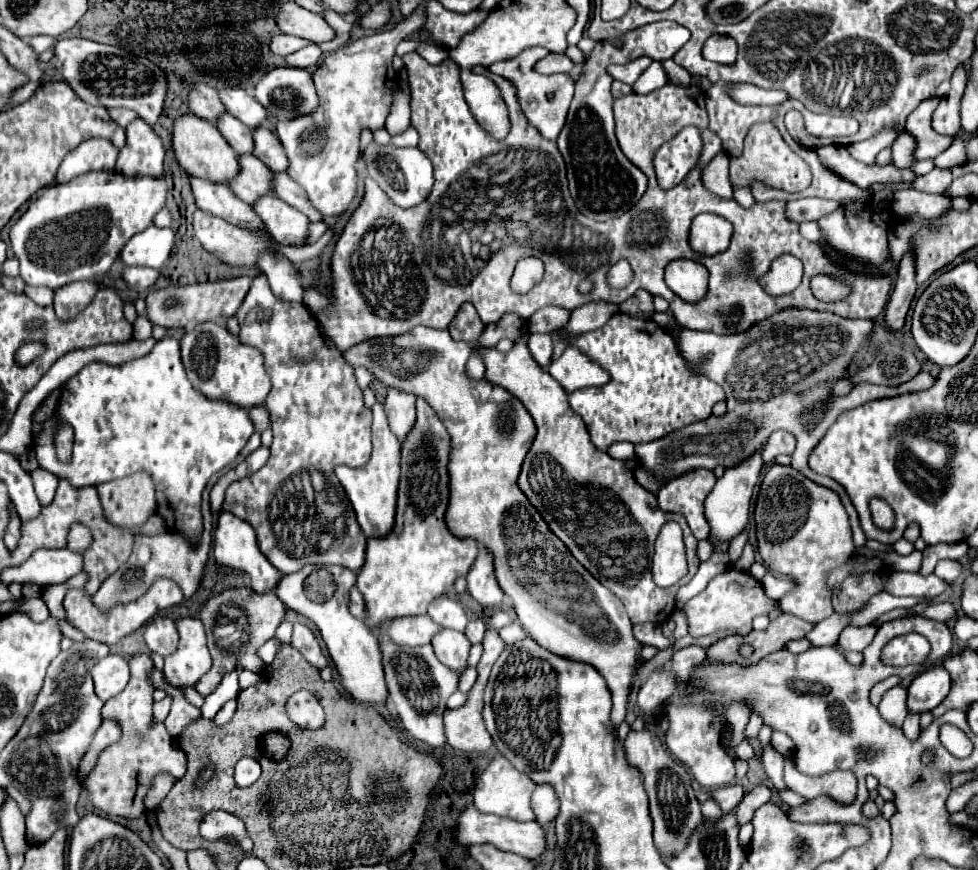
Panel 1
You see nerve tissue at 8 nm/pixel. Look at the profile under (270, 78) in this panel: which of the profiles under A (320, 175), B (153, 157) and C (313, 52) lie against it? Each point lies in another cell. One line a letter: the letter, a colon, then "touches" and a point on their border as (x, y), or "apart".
A: touches (306, 114)
B: apart
C: touches (295, 66)

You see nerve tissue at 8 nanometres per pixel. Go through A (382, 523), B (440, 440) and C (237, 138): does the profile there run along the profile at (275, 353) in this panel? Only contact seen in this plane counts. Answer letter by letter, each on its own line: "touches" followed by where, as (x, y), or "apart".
A: touches (356, 467)
B: touches (364, 556)
C: apart

